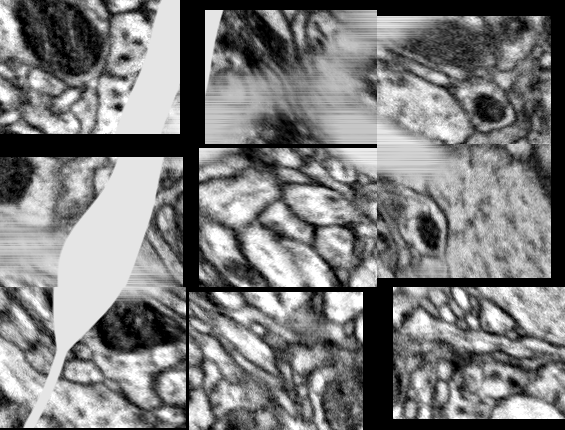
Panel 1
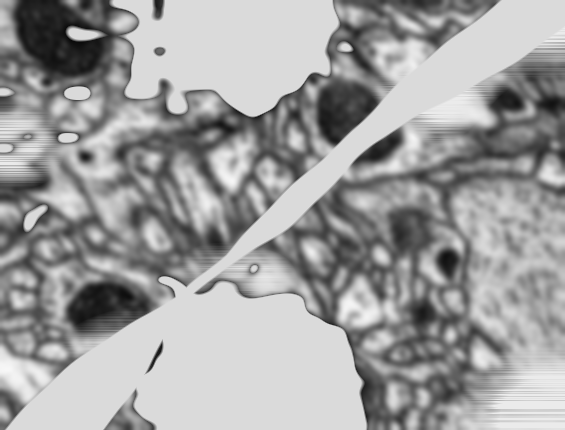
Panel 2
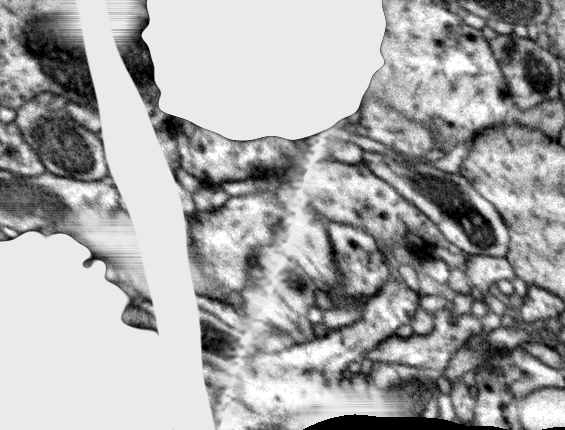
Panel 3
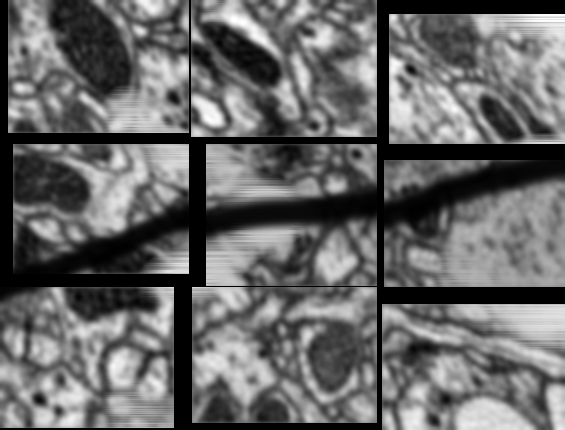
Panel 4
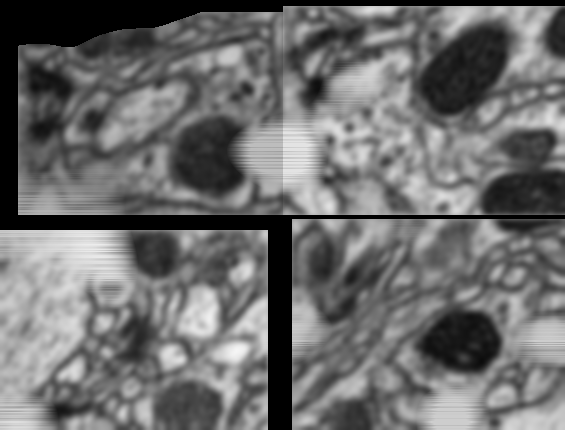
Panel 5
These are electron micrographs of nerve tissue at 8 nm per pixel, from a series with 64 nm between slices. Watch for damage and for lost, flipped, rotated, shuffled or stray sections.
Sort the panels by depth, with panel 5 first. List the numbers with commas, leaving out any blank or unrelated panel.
5, 2, 1, 4, 3

